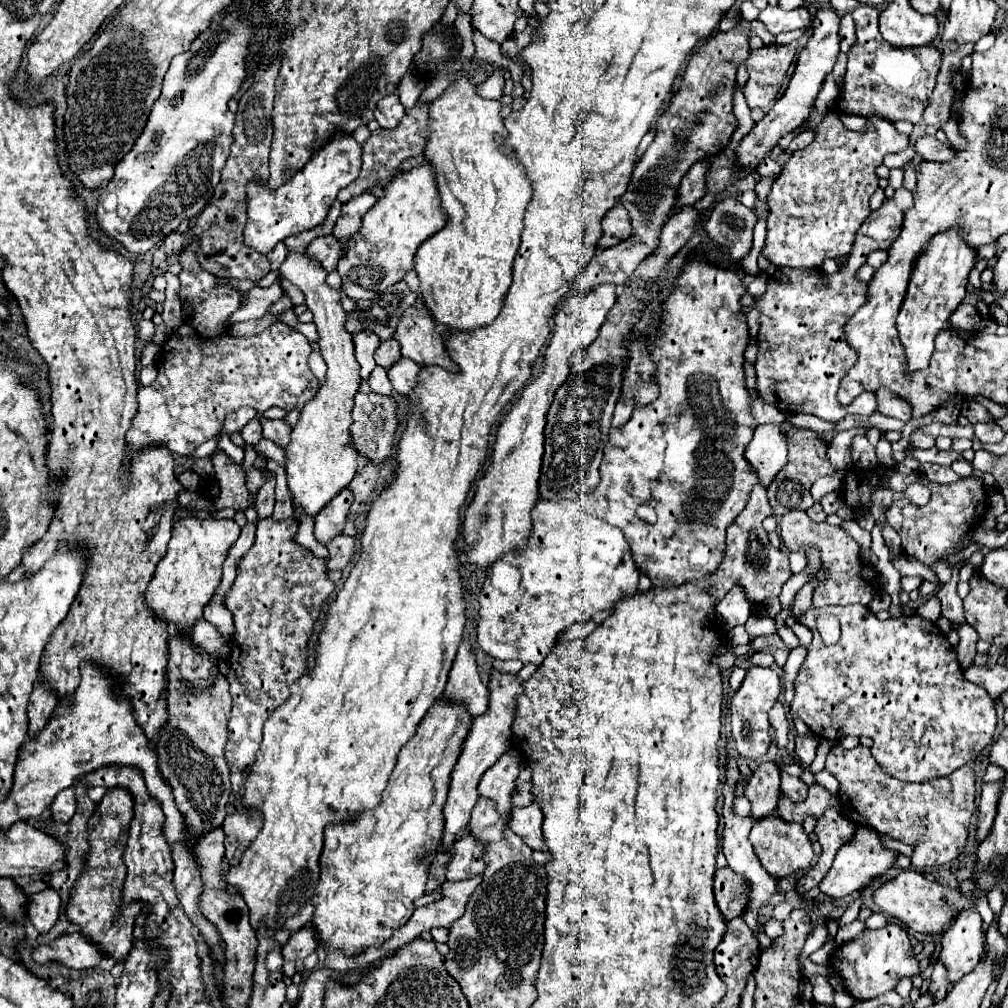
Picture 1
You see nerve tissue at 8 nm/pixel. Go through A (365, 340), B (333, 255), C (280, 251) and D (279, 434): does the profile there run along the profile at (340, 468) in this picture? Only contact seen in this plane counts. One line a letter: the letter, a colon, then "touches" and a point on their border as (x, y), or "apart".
A: touches (356, 358)
B: touches (317, 261)
C: touches (283, 261)
D: touches (289, 439)

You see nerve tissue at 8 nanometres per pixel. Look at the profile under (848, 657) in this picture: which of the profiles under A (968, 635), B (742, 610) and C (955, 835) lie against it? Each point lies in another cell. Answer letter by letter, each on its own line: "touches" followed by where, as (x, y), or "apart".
A: touches (957, 659)
B: apart
C: touches (909, 781)

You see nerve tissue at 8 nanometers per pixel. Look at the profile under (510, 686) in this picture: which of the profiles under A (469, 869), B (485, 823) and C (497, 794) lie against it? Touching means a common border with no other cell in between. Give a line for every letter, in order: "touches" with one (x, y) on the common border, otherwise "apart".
A: touches (456, 838)
B: touches (471, 811)
C: touches (485, 771)

